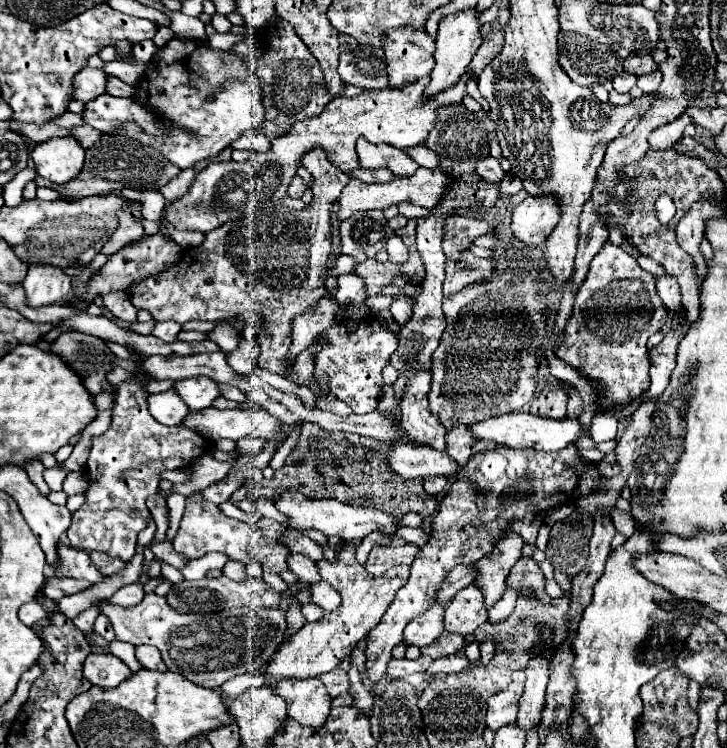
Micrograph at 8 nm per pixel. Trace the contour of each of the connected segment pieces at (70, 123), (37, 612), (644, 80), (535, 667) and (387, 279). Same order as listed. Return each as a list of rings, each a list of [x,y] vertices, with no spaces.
[[[65,112],[63,116],[59,116],[59,118],[51,120],[51,122],[57,124],[57,126],[63,126],[63,128],[75,128],[75,126],[83,126],[85,124],[83,118],[79,114],[73,114],[73,112]]]
[[[37,600],[27,602],[27,604],[23,604],[23,606],[19,608],[19,620],[21,620],[25,626],[29,626],[29,628],[33,628],[35,622],[39,622],[39,620],[43,620],[43,618],[45,618],[45,610],[41,610],[41,604],[39,604]]]
[[[659,72],[645,74],[645,76],[641,76],[641,78],[639,78],[639,82],[637,82],[637,86],[639,86],[645,94],[655,92],[655,90],[659,88],[659,84],[661,84],[661,74],[659,74]]]
[[[531,658],[529,666],[525,668],[525,692],[519,700],[519,716],[517,722],[523,730],[529,730],[535,720],[539,720],[543,702],[545,702],[545,688],[549,682],[549,666],[551,658]]]
[[[365,260],[359,264],[357,274],[365,280],[367,284],[367,294],[379,294],[385,286],[391,284],[391,280],[395,276],[399,276],[399,272],[403,270],[403,266],[391,264],[391,262],[377,262],[377,260]]]

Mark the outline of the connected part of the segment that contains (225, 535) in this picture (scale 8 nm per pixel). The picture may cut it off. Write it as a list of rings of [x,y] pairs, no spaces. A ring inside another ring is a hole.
[[[187,500],[185,514],[181,518],[181,528],[175,538],[175,550],[185,554],[189,560],[201,558],[207,552],[223,552],[231,560],[239,560],[243,564],[249,564],[251,560],[259,560],[263,570],[269,572],[281,572],[287,570],[287,556],[291,554],[285,546],[281,546],[275,540],[269,540],[261,534],[257,526],[251,526],[241,520],[227,518],[217,504],[211,502],[191,502]]]

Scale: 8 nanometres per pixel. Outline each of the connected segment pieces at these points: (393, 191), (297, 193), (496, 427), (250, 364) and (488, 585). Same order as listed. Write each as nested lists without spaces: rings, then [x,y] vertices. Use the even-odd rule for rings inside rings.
[[[419,168],[409,178],[393,178],[387,184],[365,184],[365,182],[351,180],[345,186],[345,190],[341,192],[341,198],[339,198],[339,218],[347,220],[357,210],[375,210],[375,208],[383,210],[383,208],[389,208],[389,206],[401,204],[401,202],[409,202],[409,204],[433,210],[441,202],[443,194],[447,192],[447,186],[451,182],[453,182],[453,176],[449,172],[445,172],[445,170],[425,170],[425,168]]]
[[[297,176],[297,178],[293,178],[291,186],[287,188],[287,196],[291,196],[291,198],[301,198],[305,190],[307,190],[307,184],[305,184],[305,180]]]
[[[503,414],[501,418],[489,418],[477,426],[469,428],[473,436],[483,438],[483,440],[495,440],[501,446],[509,448],[531,448],[531,450],[541,450],[541,452],[559,452],[567,448],[569,444],[575,444],[583,434],[589,436],[589,430],[583,430],[579,424],[579,418],[563,418],[563,420],[553,420],[553,418],[541,418],[533,414]]]
[[[241,336],[239,348],[233,352],[227,352],[227,362],[239,374],[253,374],[253,370],[257,366],[257,356],[259,356],[257,340]]]
[[[507,530],[495,542],[493,552],[473,564],[477,570],[473,584],[485,596],[487,608],[491,608],[497,600],[501,600],[505,592],[505,578],[511,566],[521,558],[521,548],[523,548],[523,538]]]

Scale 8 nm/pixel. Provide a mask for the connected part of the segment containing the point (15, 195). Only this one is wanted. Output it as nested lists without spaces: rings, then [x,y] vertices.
[[[29,166],[29,168],[21,170],[21,172],[11,180],[11,186],[7,184],[7,186],[3,188],[5,206],[17,206],[17,204],[23,200],[23,196],[21,196],[23,186],[25,186],[29,180],[35,180],[35,176],[37,176],[37,172],[35,172],[35,168],[33,168],[33,166]]]

